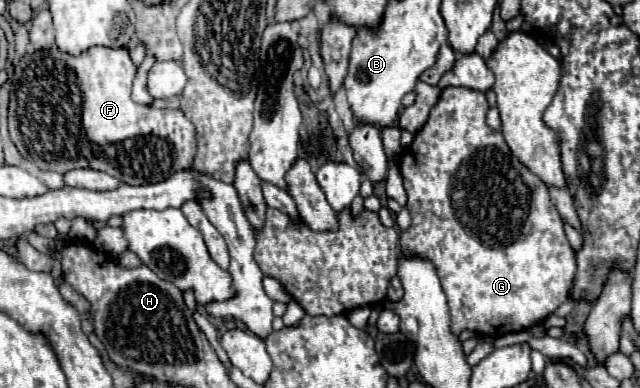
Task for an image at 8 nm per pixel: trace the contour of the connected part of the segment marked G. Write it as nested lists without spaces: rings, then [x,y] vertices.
[[[446,87],[442,91],[438,103],[430,111],[430,117],[428,117],[426,125],[414,135],[414,141],[412,141],[410,149],[406,147],[404,153],[400,155],[398,165],[400,165],[402,179],[404,179],[404,189],[406,189],[406,195],[408,195],[406,207],[412,215],[412,225],[410,225],[408,231],[404,231],[400,235],[400,245],[402,245],[402,253],[406,257],[430,259],[434,263],[436,273],[438,273],[440,283],[442,283],[442,289],[444,289],[446,299],[448,299],[450,331],[454,335],[460,335],[464,329],[470,329],[470,331],[486,335],[486,337],[502,337],[506,333],[526,331],[534,325],[544,323],[544,319],[558,305],[562,305],[564,301],[570,299],[572,281],[574,281],[574,275],[576,275],[576,253],[566,239],[564,221],[562,221],[560,213],[554,209],[554,203],[550,201],[548,187],[510,153],[510,147],[506,145],[502,133],[498,133],[498,131],[494,131],[486,125],[486,111],[488,111],[488,101],[486,101],[486,95],[482,91],[474,91],[474,89],[466,89],[466,87]]]

